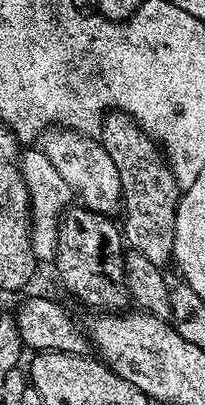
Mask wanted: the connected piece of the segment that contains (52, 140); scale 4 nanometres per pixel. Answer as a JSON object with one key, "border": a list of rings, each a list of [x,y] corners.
{"border":[[[53,125],[39,136],[38,147],[46,153],[46,157],[50,157],[50,165],[58,169],[62,181],[70,185],[73,196],[88,210],[109,217],[121,210],[122,181],[118,181],[118,169],[99,138]]]}

